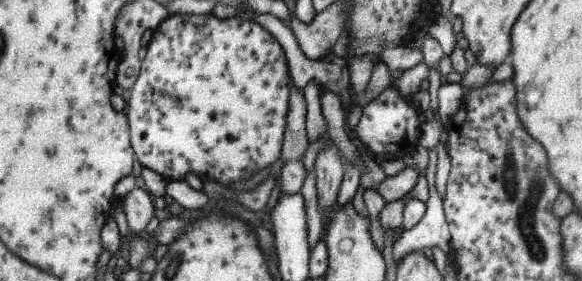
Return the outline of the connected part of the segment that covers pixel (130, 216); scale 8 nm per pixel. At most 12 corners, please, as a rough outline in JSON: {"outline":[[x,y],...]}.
{"outline":[[134,188],[120,201],[127,227],[145,236],[143,228],[155,208],[145,191]]}

